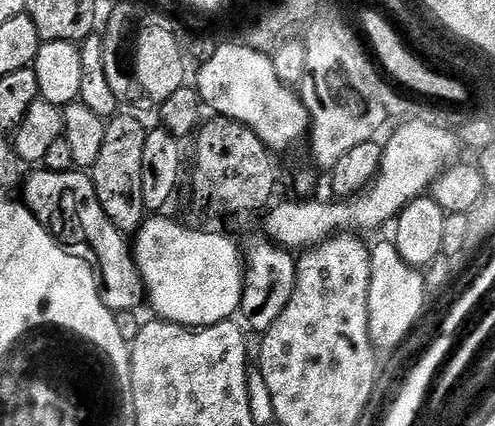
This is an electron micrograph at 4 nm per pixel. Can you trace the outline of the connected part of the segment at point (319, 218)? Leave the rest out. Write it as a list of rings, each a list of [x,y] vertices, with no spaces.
[[[414,120],[397,127],[400,128],[389,137],[388,144],[383,144],[380,166],[367,187],[347,201],[332,201],[336,203],[277,202],[267,212],[263,234],[285,249],[307,249],[337,233],[365,233],[378,230],[383,223],[391,224],[406,204],[421,198],[435,179],[461,158],[462,152],[457,136],[446,129]]]

